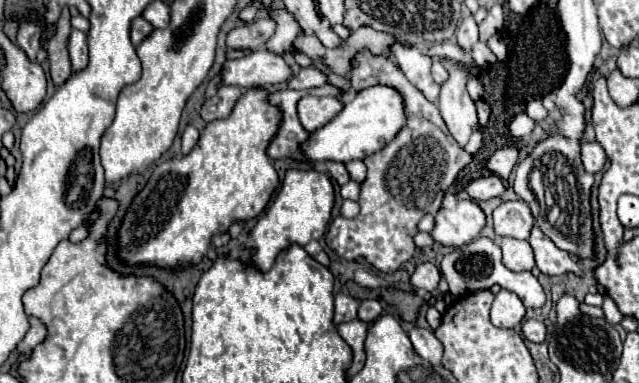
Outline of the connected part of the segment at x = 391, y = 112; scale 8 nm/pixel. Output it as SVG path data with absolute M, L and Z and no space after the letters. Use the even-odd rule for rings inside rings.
M371 86L357 92L331 122L311 132L309 138L299 144L299 148L309 162L333 160L345 164L351 160L363 160L383 148L383 144L389 144L395 138L395 132L403 128L403 124L405 112L403 98L399 96L399 92L395 92L395 88L391 86Z

